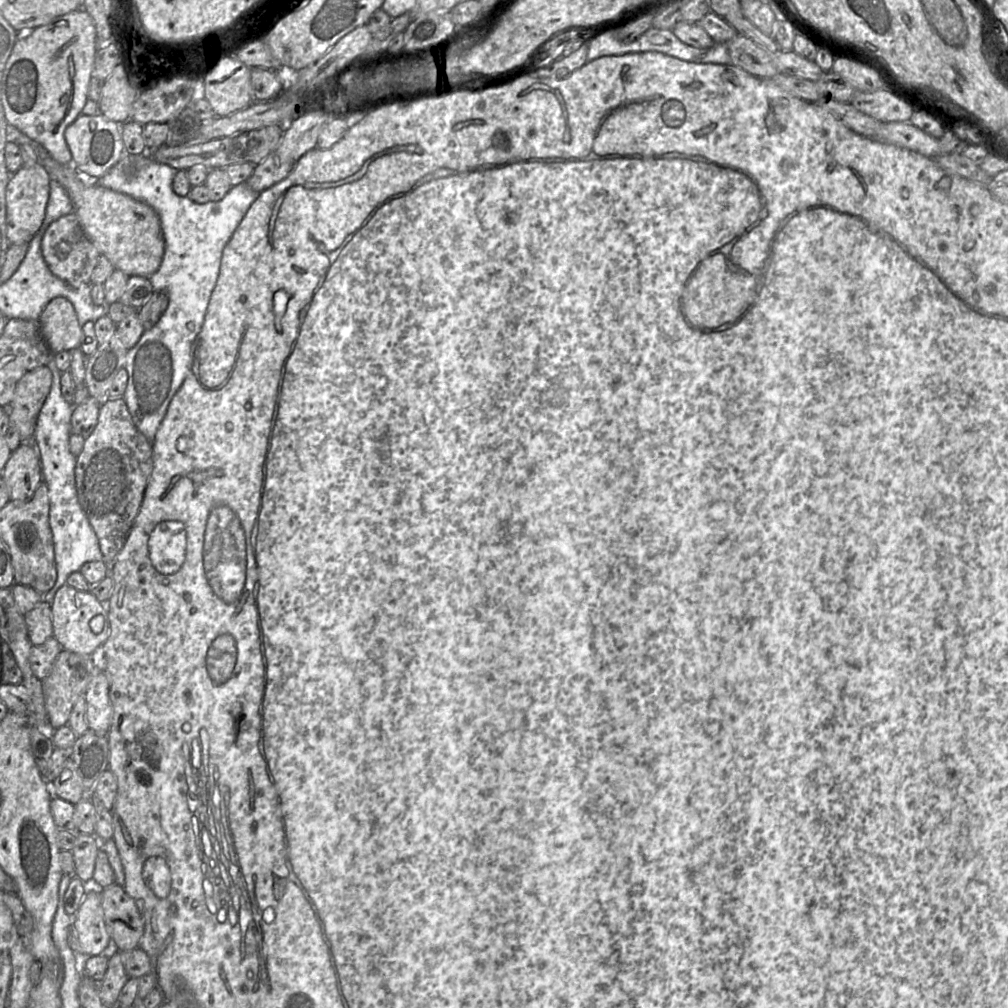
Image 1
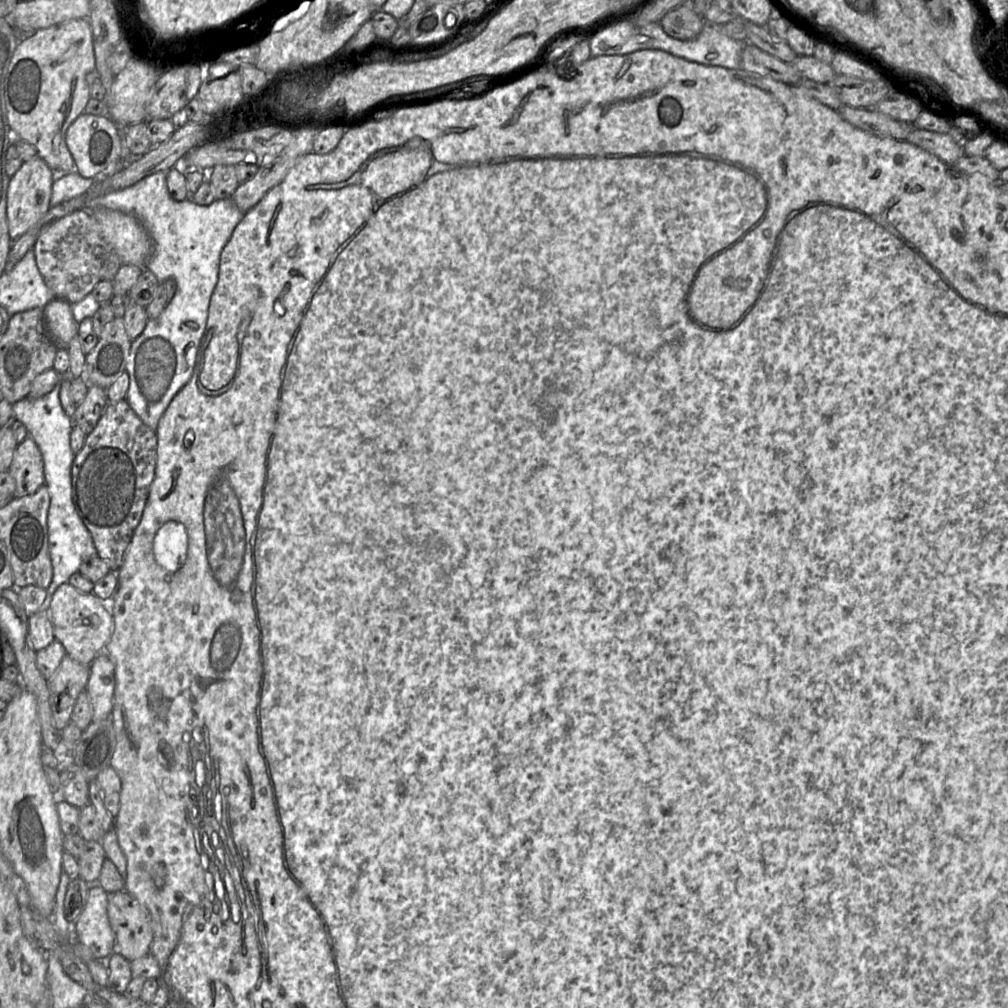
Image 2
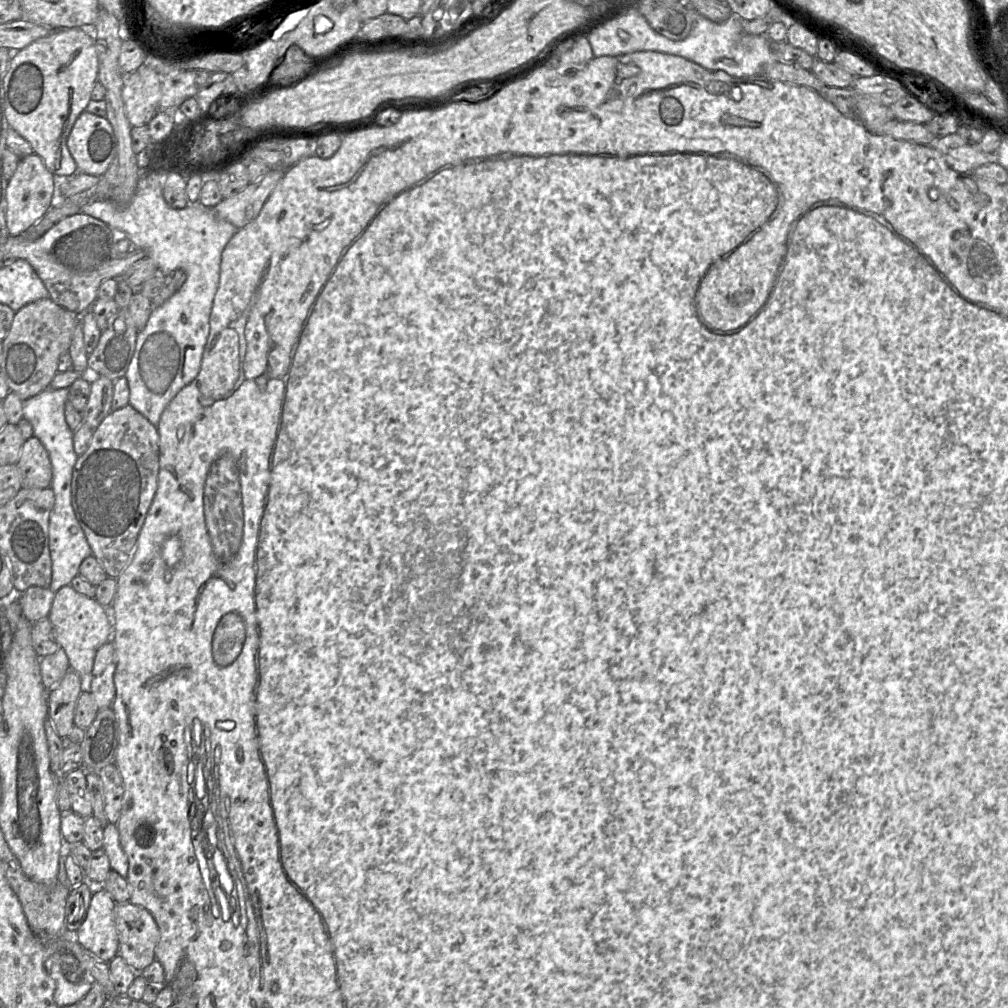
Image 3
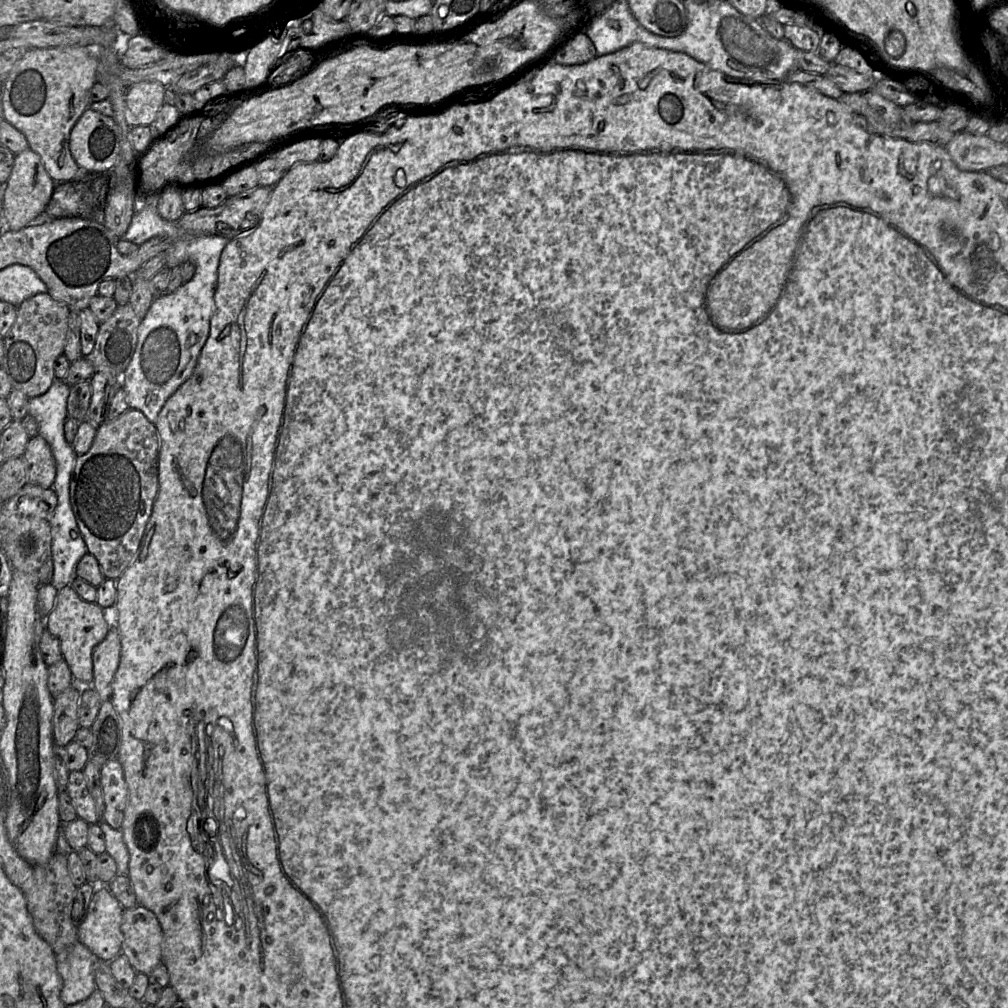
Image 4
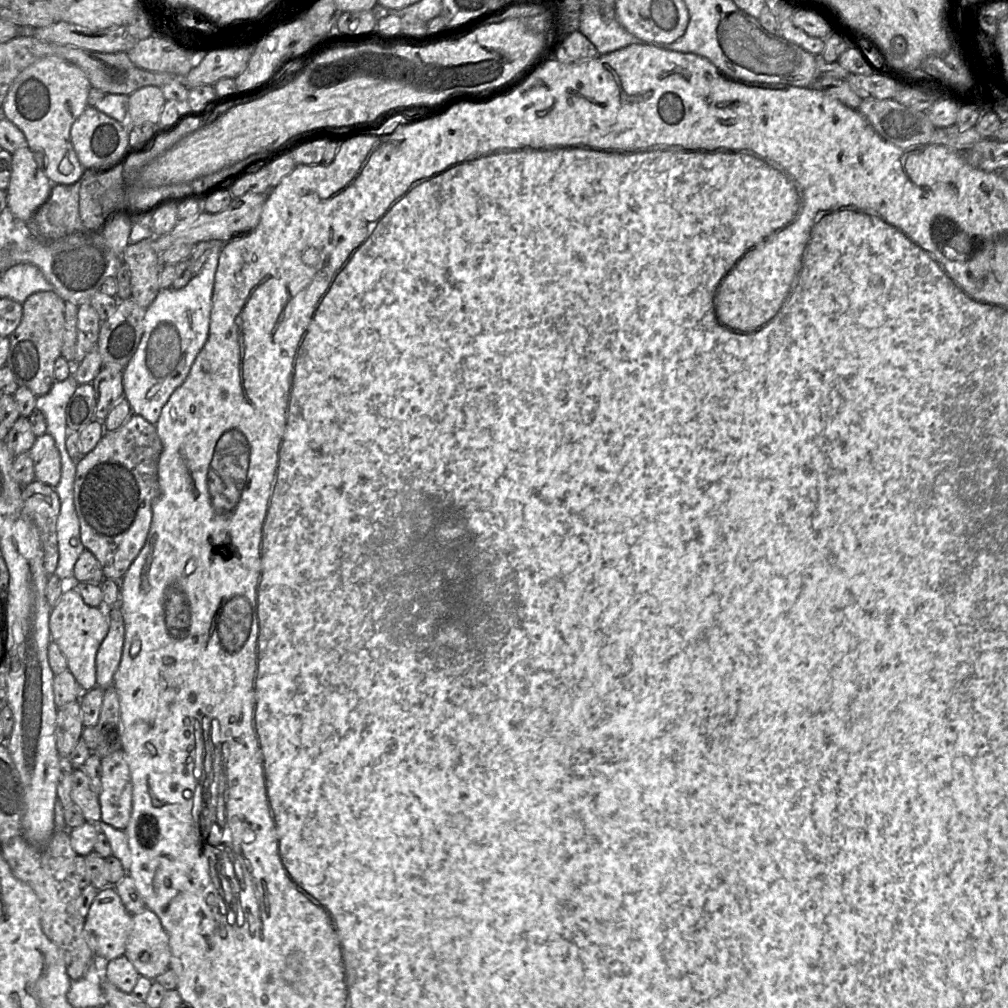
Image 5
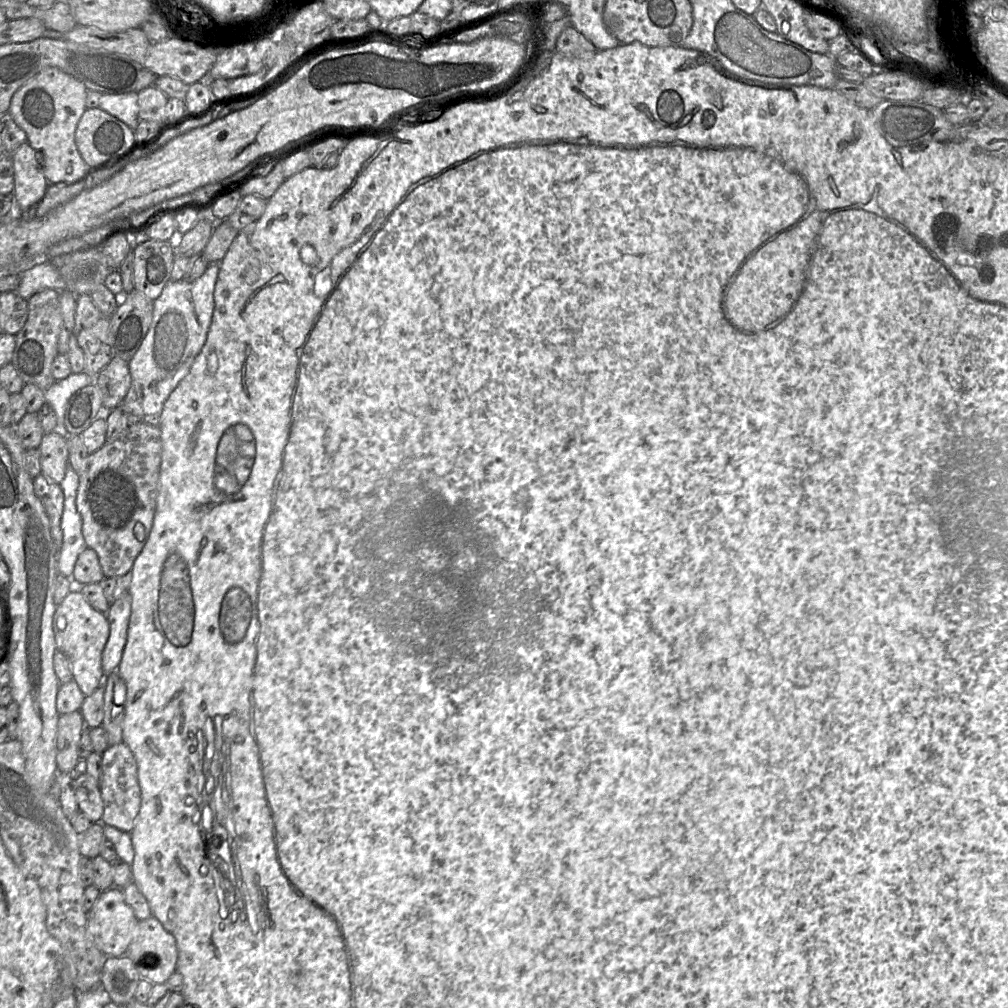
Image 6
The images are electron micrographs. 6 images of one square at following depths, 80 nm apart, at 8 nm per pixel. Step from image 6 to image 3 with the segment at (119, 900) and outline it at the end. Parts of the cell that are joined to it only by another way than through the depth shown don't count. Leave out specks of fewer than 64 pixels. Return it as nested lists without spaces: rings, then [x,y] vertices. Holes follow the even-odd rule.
[[[95,887],[87,915],[74,938],[102,961],[110,962],[119,955],[119,939],[115,925],[116,902],[103,887]]]

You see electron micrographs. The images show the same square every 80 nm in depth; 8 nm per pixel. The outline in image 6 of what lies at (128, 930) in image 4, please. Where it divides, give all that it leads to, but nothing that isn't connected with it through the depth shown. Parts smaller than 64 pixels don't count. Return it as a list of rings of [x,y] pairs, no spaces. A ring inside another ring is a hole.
[[[151,916],[138,921],[127,953],[141,979],[163,984],[176,971],[178,949],[175,937]]]

